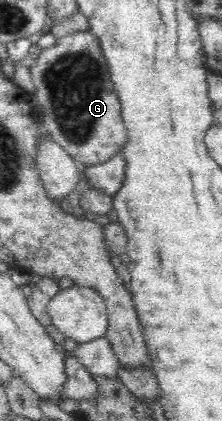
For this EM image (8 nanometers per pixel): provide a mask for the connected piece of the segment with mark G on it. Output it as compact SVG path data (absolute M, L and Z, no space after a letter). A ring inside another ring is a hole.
M77 31L56 39L54 46L36 50L31 58L30 73L35 86L35 96L43 106L42 121L50 138L74 158L79 166L104 163L122 152L128 139L128 130L121 115L121 102L115 93L99 40L90 32Z

